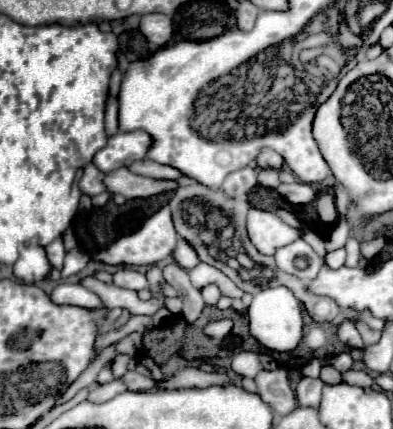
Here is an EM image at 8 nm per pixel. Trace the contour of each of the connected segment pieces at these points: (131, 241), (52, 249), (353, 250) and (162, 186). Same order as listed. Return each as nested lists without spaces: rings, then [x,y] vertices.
[[[165,205],[155,215],[151,215],[143,223],[143,227],[139,231],[117,239],[113,245],[109,245],[107,249],[99,251],[95,259],[103,261],[107,265],[153,265],[153,263],[163,263],[173,253],[173,249],[177,245],[177,237],[179,235],[177,235],[177,231],[173,227],[171,209],[169,209],[169,205]]]
[[[61,237],[49,244],[49,247],[47,247],[47,257],[49,257],[49,261],[51,261],[51,265],[55,269],[59,269],[59,271],[63,269],[65,249],[63,249],[63,239]]]
[[[349,235],[347,239],[347,245],[345,245],[345,251],[347,251],[347,263],[349,267],[355,267],[357,261],[359,261],[359,241],[355,235]]]
[[[127,167],[115,169],[105,173],[103,179],[107,191],[111,193],[121,193],[127,199],[135,197],[151,197],[169,189],[177,189],[175,181],[163,181],[163,179],[149,179],[149,177],[137,177],[135,173],[129,173]]]

